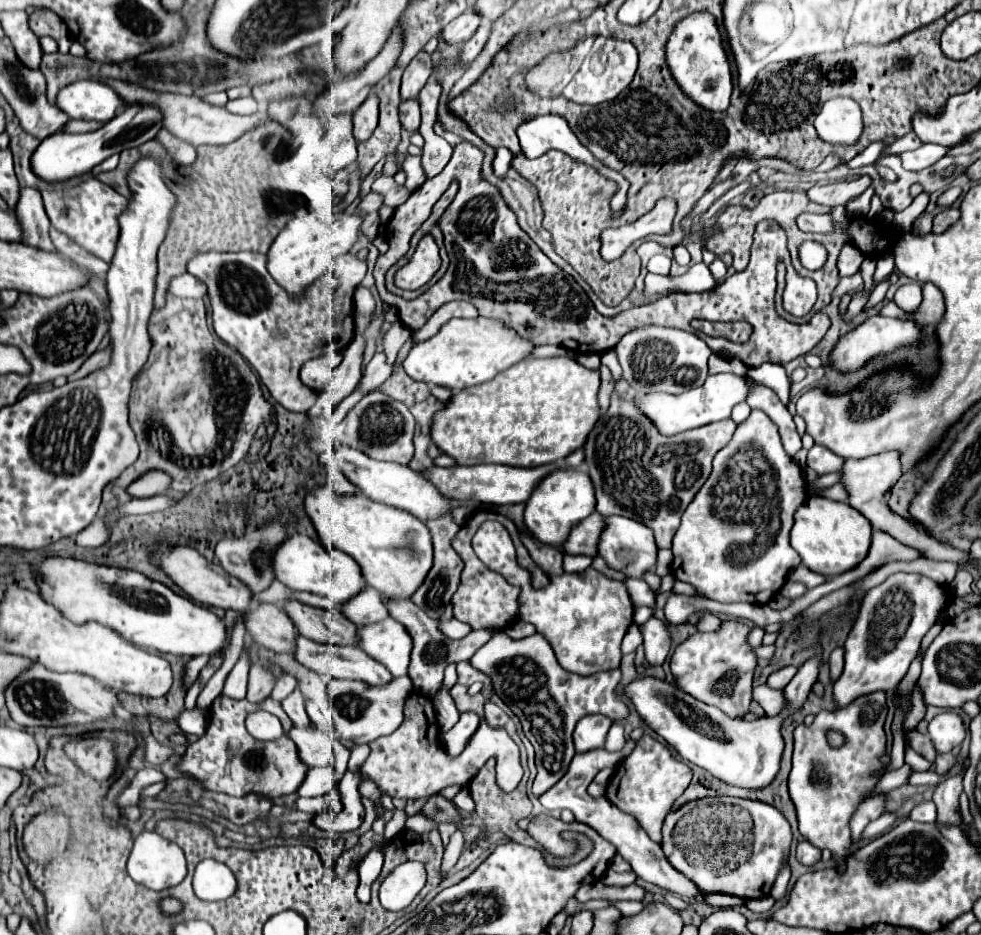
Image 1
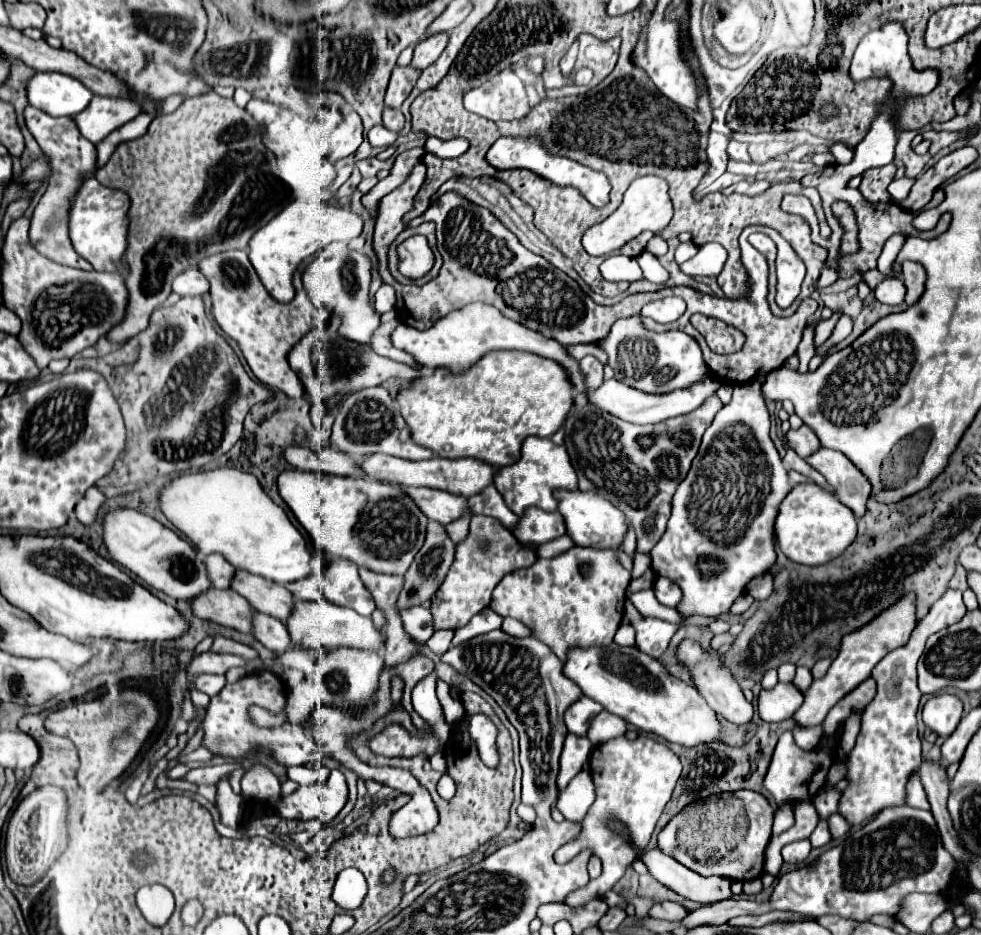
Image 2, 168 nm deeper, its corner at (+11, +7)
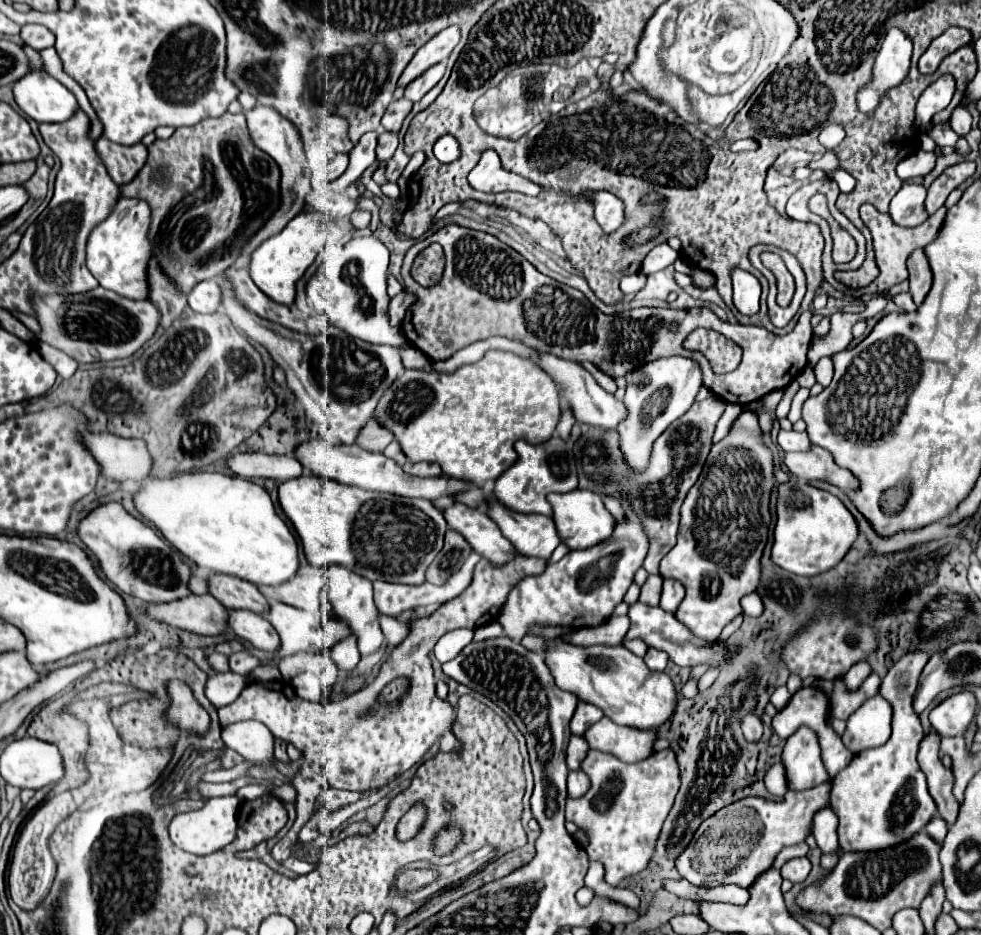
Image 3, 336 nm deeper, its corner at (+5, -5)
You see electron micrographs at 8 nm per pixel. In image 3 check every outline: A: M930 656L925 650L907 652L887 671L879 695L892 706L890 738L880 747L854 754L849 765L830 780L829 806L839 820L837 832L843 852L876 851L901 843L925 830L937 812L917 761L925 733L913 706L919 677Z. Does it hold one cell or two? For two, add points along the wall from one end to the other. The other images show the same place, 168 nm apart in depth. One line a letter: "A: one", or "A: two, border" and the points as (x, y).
A: one

